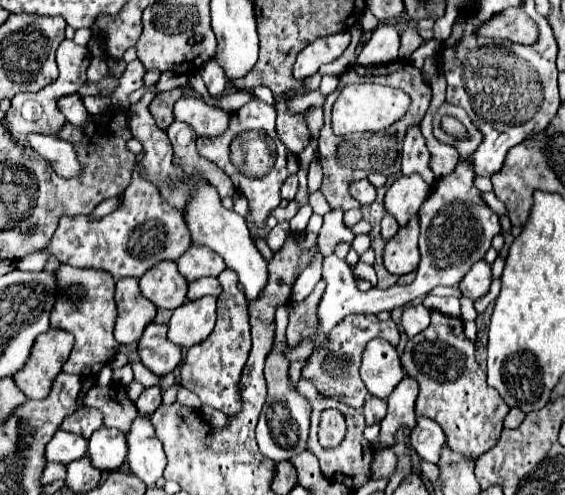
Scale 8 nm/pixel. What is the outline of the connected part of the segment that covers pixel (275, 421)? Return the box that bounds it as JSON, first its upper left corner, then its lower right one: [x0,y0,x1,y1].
[257,346,311,462]

